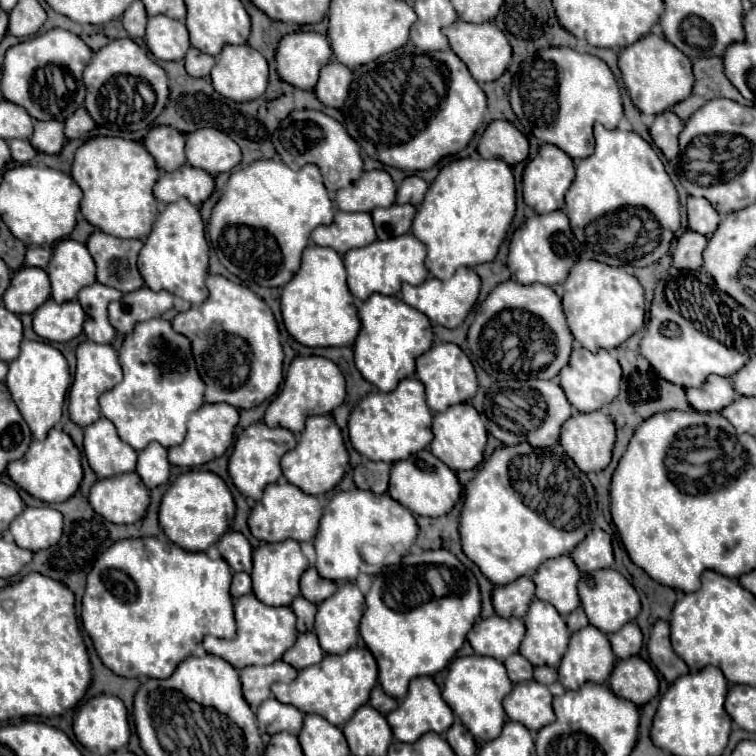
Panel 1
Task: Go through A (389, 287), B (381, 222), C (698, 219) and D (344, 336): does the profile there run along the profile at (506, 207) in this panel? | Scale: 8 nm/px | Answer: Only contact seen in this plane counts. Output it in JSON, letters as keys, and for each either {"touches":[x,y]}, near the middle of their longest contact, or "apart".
{"A":{"touches":[426,251]},"B":{"touches":[412,219]},"C":"apart","D":"apart"}

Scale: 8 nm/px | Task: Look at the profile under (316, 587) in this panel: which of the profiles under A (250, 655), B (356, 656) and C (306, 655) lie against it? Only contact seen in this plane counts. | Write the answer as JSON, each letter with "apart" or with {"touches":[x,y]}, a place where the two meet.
{"A":"apart","B":"apart","C":"apart"}

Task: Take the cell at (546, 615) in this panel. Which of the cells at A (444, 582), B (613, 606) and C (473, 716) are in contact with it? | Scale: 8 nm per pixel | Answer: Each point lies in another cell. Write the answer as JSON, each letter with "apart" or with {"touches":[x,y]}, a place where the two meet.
{"A":"apart","B":"apart","C":"apart"}

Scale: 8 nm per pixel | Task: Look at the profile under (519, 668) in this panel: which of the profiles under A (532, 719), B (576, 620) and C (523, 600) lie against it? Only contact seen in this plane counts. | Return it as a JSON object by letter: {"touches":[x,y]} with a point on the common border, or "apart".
{"A":{"touches":[523,681]},"B":"apart","C":"apart"}

